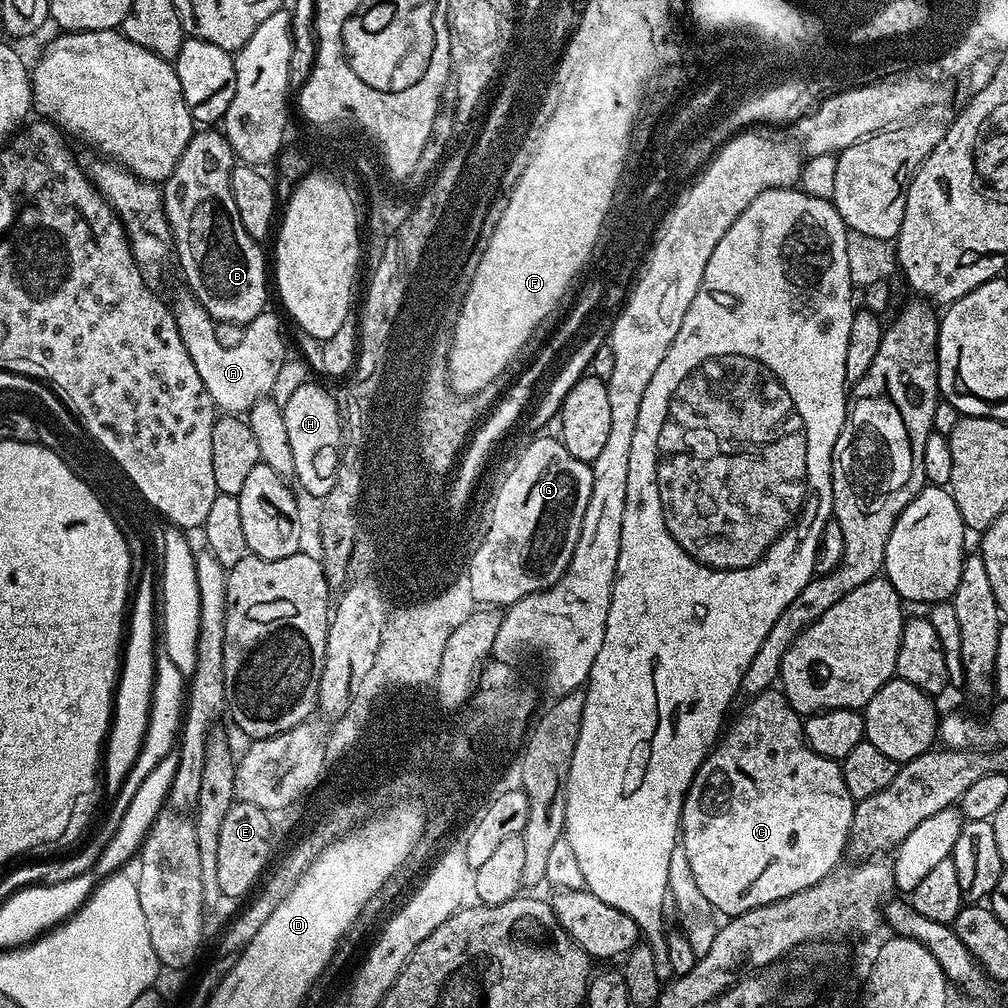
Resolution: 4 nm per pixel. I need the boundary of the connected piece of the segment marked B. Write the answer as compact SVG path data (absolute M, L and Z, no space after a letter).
M220 130L193 131L178 166L163 181L164 209L168 225L172 231L172 246L175 259L180 259L180 268L184 271L187 291L192 292L202 302L204 309L213 320L224 324L247 326L260 312L265 311L270 292L270 272L264 269L264 252L261 245L242 226L238 206L234 206L234 194L230 190L230 174L234 163L232 147Z

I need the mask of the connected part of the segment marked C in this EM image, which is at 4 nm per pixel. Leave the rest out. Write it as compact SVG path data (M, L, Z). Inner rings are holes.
M783 691L760 692L758 695L751 697L747 703L748 705L741 710L740 717L733 724L731 721L727 725L722 739L708 753L708 757L704 759L700 769L696 771L696 776L692 779L692 785L686 794L682 814L680 815L682 847L686 852L688 862L690 862L694 879L698 882L703 897L710 902L710 906L721 917L724 915L724 918L741 916L758 906L766 906L770 902L785 900L790 894L794 894L798 890L806 890L806 886L814 886L814 882L826 878L826 874L830 874L841 863L842 857L840 855L845 855L850 826L857 806L857 801L853 800L850 790L846 790L846 782L840 764L808 747L804 740L802 717L800 713L793 710L791 702L784 697Z

